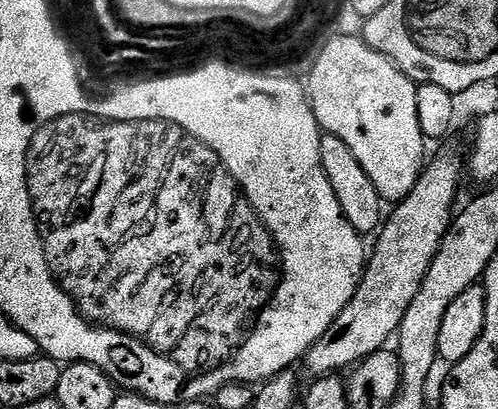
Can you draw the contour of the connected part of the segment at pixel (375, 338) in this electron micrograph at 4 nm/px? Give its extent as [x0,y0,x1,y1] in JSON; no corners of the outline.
[300,152,464,378]

